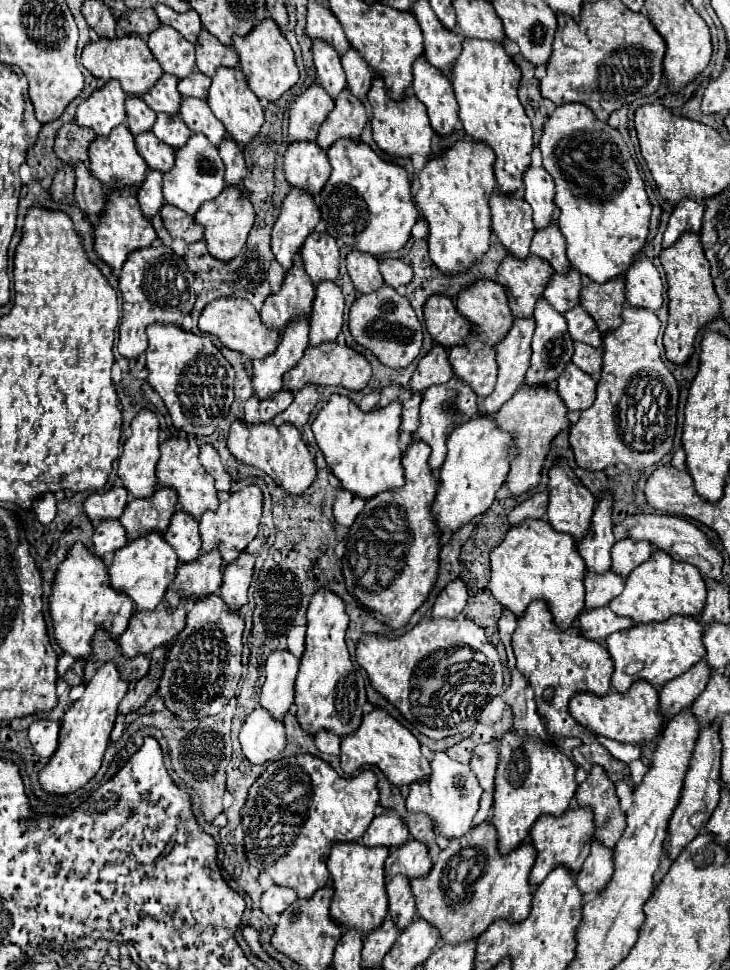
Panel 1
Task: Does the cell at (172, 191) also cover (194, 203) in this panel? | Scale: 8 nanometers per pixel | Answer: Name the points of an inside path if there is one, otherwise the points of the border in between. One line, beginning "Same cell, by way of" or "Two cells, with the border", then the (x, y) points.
Same cell, by way of (195, 197)

